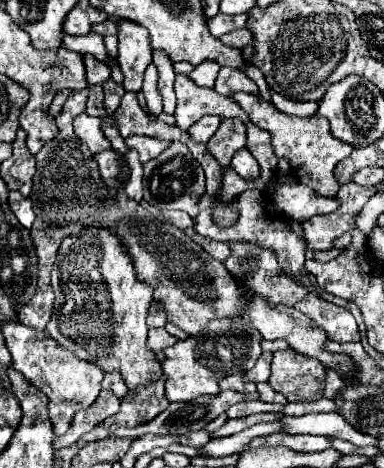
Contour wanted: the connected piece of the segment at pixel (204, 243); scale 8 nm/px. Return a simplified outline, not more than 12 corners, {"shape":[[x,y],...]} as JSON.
{"shape":[[192,229],[184,233],[206,249],[214,259],[224,261],[230,255],[228,245],[196,235]]}

